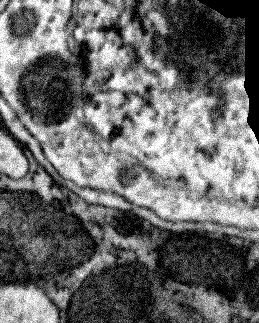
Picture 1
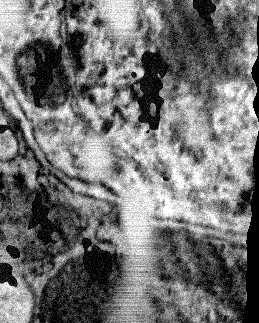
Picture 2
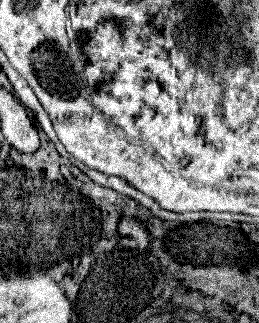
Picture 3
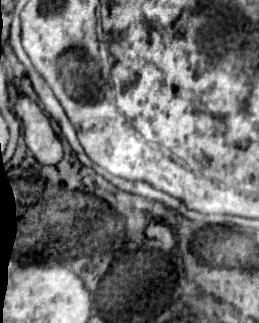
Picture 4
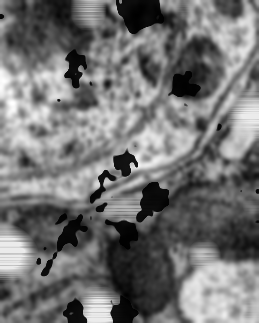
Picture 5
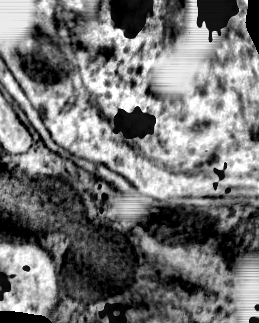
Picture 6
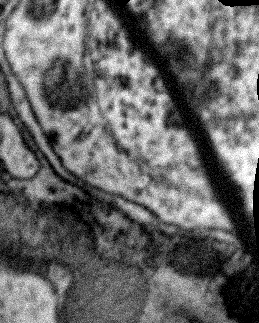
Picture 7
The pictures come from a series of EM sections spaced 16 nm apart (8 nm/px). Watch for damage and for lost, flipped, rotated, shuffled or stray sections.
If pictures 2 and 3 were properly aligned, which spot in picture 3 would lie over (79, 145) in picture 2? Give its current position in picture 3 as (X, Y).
(100, 138)

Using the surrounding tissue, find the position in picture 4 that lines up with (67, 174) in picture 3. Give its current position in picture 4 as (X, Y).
(90, 182)

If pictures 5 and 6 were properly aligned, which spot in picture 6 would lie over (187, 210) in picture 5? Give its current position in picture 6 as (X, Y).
(61, 202)

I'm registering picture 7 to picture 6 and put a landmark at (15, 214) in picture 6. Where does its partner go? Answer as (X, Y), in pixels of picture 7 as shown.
(17, 242)

